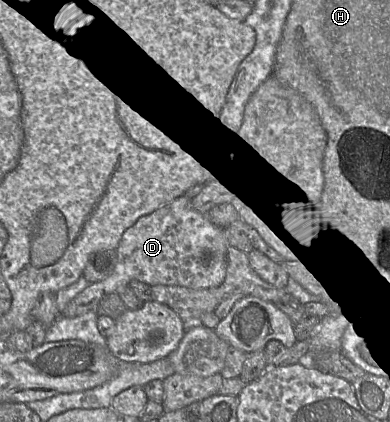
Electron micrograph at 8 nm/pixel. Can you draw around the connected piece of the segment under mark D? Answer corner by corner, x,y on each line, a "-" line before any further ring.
183,195
141,217
123,234
112,273
103,281
89,284
66,305
61,316
73,318
97,310
104,296
129,286
132,280
150,286
173,285
191,289
221,285
226,276
227,251
231,245
225,228
212,223
207,214
194,209
191,199

